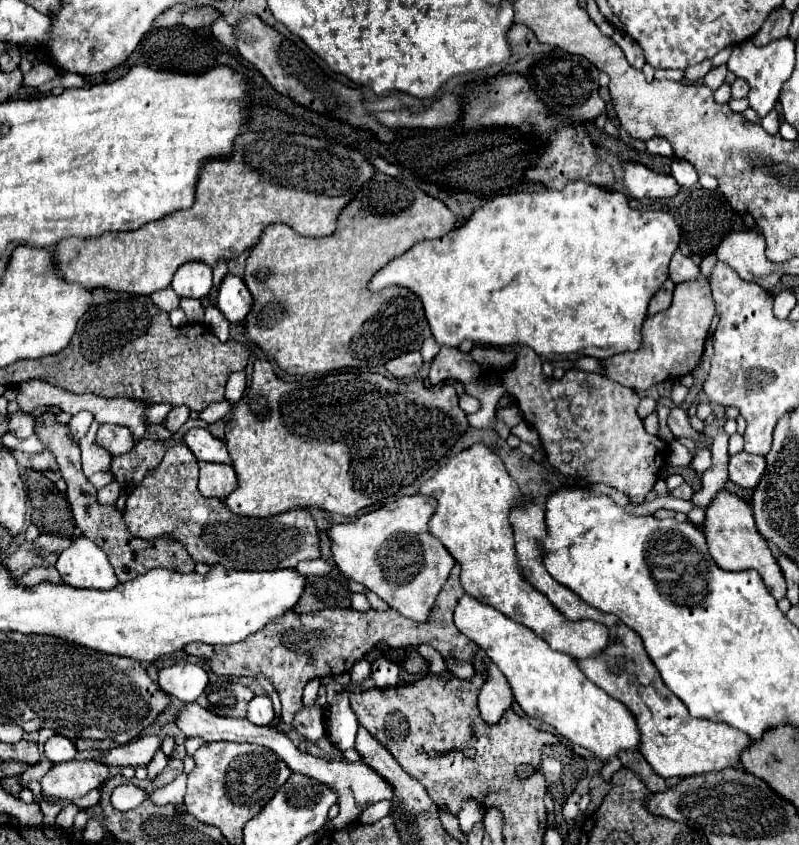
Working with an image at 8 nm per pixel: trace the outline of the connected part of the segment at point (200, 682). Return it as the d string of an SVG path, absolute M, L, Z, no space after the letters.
M193 662L173 664L159 670L157 684L173 698L179 698L183 702L195 702L207 686L207 672L203 666Z

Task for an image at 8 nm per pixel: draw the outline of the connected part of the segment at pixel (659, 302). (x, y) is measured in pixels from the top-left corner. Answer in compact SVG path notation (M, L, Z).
M667 280L661 290L653 296L653 300L649 302L649 316L657 314L657 312L663 312L671 306L671 300L673 300L673 290L675 290L675 284L671 280Z

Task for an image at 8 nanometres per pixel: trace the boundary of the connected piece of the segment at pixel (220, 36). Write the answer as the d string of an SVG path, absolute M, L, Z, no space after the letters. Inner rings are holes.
M219 16L219 18L213 22L211 30L213 30L215 38L217 38L223 46L227 46L227 48L233 48L233 46L235 46L235 30L233 30L233 26L229 26L229 24L225 22L223 16Z

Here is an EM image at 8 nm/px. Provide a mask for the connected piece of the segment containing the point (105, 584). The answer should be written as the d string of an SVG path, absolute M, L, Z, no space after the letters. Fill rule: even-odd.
M77 538L57 560L63 582L73 588L111 590L119 584L105 552L89 538Z

